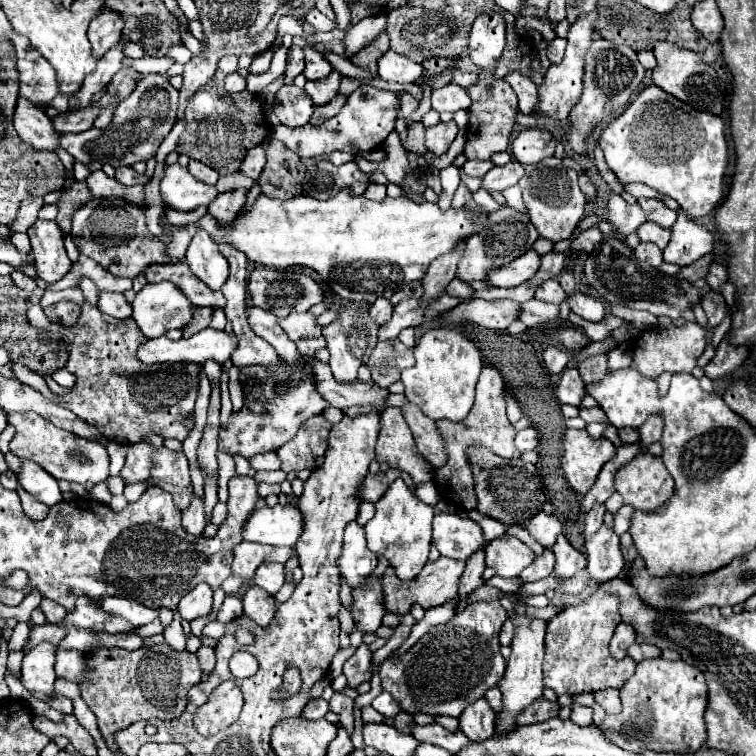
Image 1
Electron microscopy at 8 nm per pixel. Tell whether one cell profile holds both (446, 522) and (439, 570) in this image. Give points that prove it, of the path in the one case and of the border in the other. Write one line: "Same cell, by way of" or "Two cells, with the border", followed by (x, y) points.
Two cells, with the border (441, 556), (462, 560), (465, 562)

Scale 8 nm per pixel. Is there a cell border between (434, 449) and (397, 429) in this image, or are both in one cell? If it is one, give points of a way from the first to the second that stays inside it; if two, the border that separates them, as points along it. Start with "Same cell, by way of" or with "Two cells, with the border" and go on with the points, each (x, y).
Two cells, with the border (401, 409), (408, 427), (412, 430), (418, 451), (433, 467), (433, 470)

